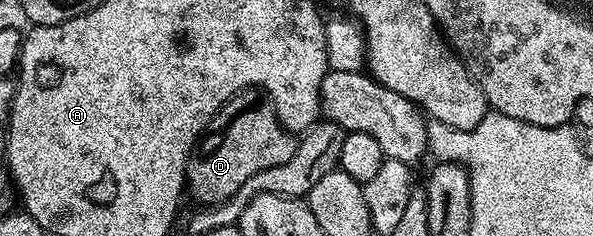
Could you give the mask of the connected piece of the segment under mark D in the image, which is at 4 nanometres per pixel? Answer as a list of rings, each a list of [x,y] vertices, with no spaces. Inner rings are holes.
[[[257,90],[238,92],[213,115],[189,153],[189,164],[185,168],[188,195],[193,195],[201,206],[223,202],[231,198],[251,174],[288,162],[291,154],[295,154],[297,141],[298,137],[279,122],[272,100]]]

